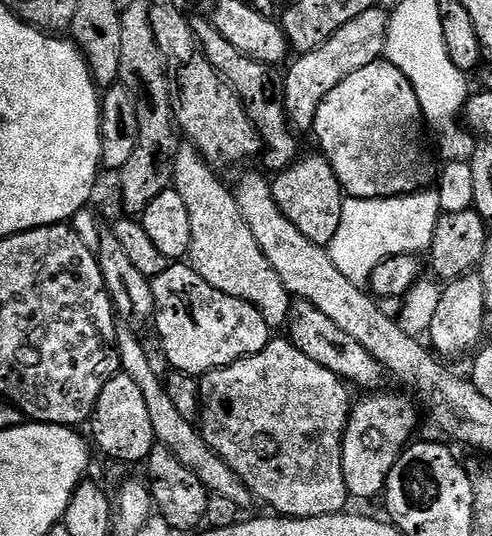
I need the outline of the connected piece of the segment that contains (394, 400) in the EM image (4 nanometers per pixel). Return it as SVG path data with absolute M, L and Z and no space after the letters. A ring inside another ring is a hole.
M372 392L360 403L351 407L344 433L342 444L342 472L346 476L346 488L353 499L376 498L379 499L384 492L384 485L394 468L394 464L400 459L402 451L407 450L413 441L412 433L416 430L416 410L408 398L400 394L380 394Z

